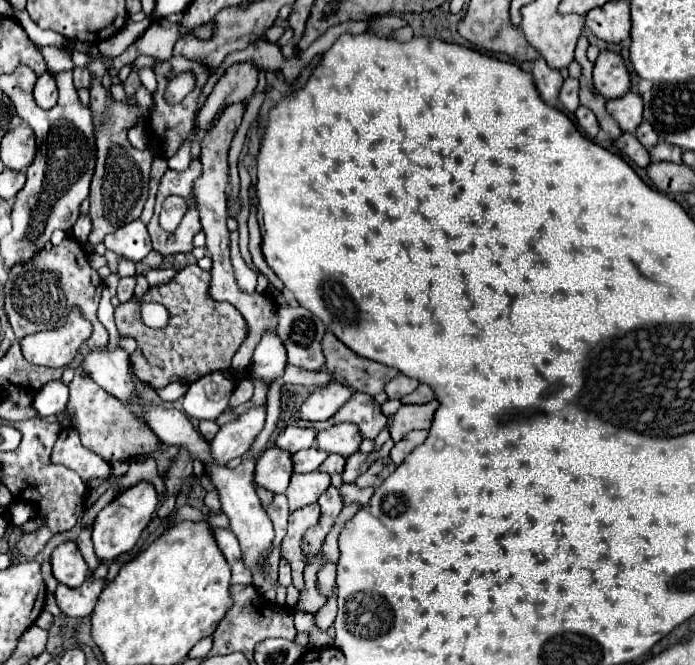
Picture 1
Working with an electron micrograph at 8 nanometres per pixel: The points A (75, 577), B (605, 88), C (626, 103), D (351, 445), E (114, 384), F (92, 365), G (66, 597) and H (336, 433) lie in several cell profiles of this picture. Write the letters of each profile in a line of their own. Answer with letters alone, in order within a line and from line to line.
A
B
C
D H
E F
G

